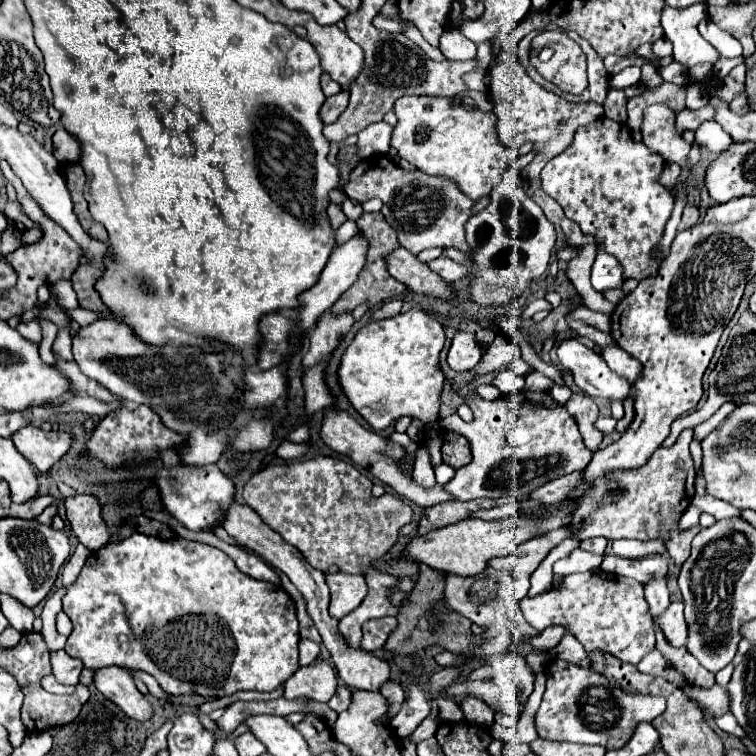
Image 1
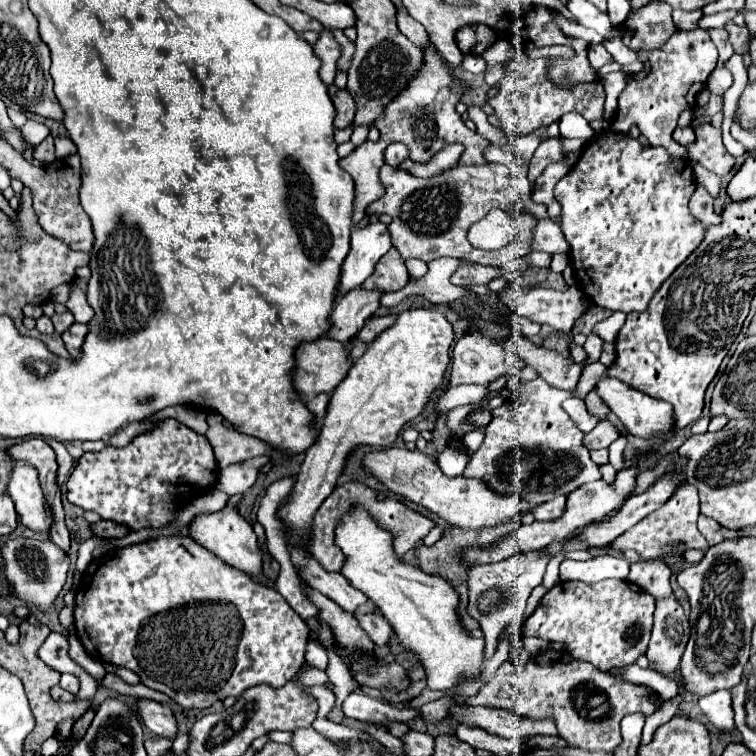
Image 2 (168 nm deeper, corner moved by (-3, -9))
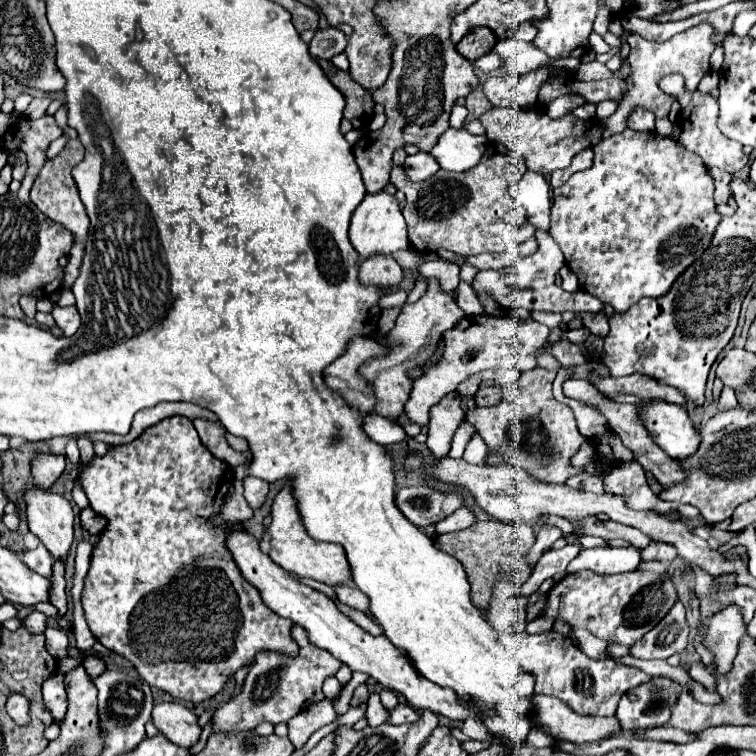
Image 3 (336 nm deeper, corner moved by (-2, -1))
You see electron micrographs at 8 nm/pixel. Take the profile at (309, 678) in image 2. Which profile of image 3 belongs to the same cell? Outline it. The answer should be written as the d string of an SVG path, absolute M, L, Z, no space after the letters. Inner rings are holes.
M328 678L326 682L324 682L324 698L326 700L334 700L338 694L340 694L340 690L342 690L342 684L336 680L336 678Z

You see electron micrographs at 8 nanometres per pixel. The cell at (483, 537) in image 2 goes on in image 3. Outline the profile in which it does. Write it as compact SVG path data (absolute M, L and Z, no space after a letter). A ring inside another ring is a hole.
M476 522L466 530L452 532L452 534L440 534L436 536L434 544L436 548L456 556L462 566L466 568L468 582L472 586L472 600L478 608L486 610L492 594L492 584L500 576L500 572L518 572L522 574L522 580L526 582L532 574L532 566L528 566L526 556L532 548L534 530L530 524L518 524L518 522Z

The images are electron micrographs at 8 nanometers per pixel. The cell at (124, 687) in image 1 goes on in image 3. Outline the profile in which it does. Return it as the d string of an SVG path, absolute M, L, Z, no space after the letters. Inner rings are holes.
M176 702L156 704L152 710L152 722L164 736L168 736L168 740L184 748L192 748L202 734L198 716Z

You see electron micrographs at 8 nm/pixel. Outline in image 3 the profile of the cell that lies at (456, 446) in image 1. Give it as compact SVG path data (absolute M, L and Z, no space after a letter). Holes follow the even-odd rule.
M494 384L490 388L480 388L476 394L474 394L474 400L476 400L476 406L494 406L498 404L502 398L502 388L500 384Z

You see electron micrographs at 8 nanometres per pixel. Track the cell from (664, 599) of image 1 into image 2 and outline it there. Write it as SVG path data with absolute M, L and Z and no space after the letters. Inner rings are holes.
M639 560L631 564L631 572L627 576L629 582L637 584L653 598L671 596L671 570L663 560Z

